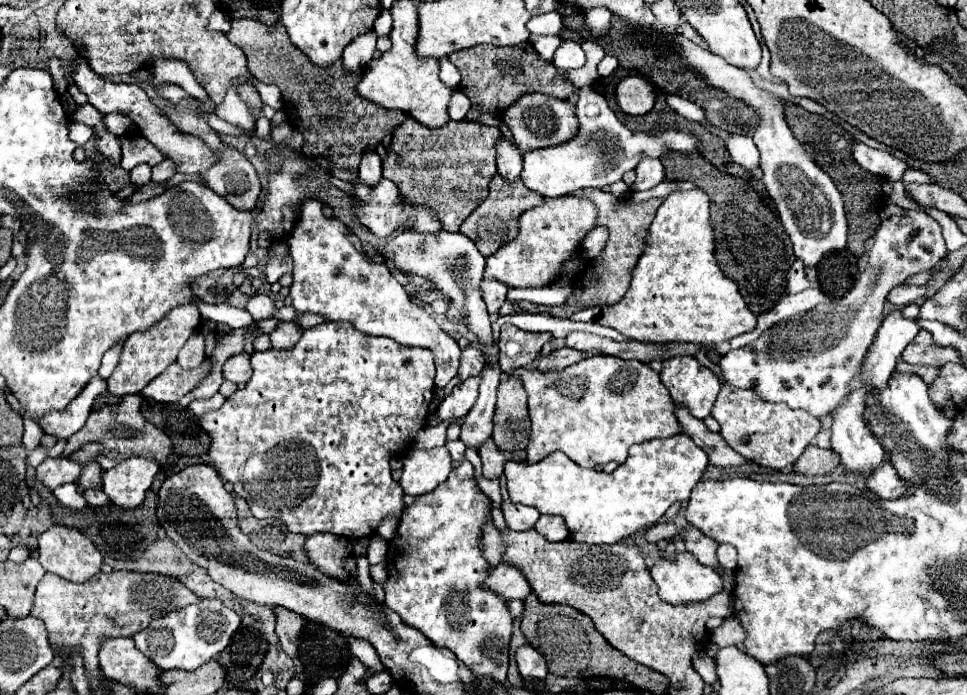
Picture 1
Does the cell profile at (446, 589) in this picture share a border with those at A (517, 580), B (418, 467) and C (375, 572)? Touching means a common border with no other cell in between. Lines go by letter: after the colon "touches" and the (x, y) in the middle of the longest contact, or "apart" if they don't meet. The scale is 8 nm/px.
A: touches (493, 589)
B: touches (437, 486)
C: touches (387, 574)

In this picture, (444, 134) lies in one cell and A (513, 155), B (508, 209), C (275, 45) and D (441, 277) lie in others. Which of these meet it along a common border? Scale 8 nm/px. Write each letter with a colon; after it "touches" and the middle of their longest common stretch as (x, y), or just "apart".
A: touches (496, 151)
B: touches (481, 202)
C: touches (398, 125)
D: touches (451, 232)

